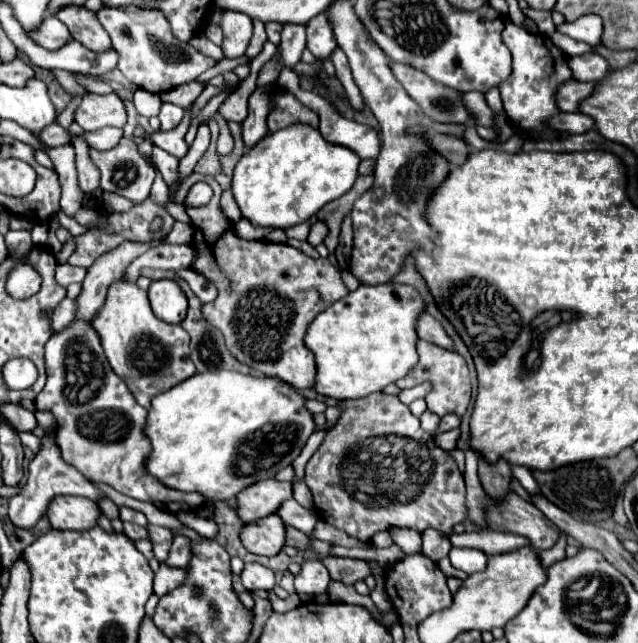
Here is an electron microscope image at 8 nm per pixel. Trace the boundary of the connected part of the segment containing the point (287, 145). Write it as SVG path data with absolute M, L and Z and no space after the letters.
M290 124L264 136L244 152L234 168L232 192L242 216L252 224L288 228L306 222L324 204L346 194L360 176L358 164L360 156L356 156L356 152L324 140L318 128Z

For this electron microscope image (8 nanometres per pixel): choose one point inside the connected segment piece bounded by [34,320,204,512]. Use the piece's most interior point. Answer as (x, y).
(101, 433)

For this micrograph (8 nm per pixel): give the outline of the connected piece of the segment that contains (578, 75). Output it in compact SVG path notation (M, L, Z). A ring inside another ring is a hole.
M596 52L568 58L568 64L570 64L570 70L572 70L574 78L582 80L582 82L602 80L608 74L608 62Z

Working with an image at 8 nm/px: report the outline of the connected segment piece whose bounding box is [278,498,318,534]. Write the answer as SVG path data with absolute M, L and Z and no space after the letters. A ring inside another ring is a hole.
M292 498L292 500L286 500L286 502L278 508L278 516L280 516L288 526L294 526L294 528L298 528L298 530L304 532L304 534L312 534L314 524L318 522L316 512L314 512L314 510L308 510L308 508L302 508L294 498Z

